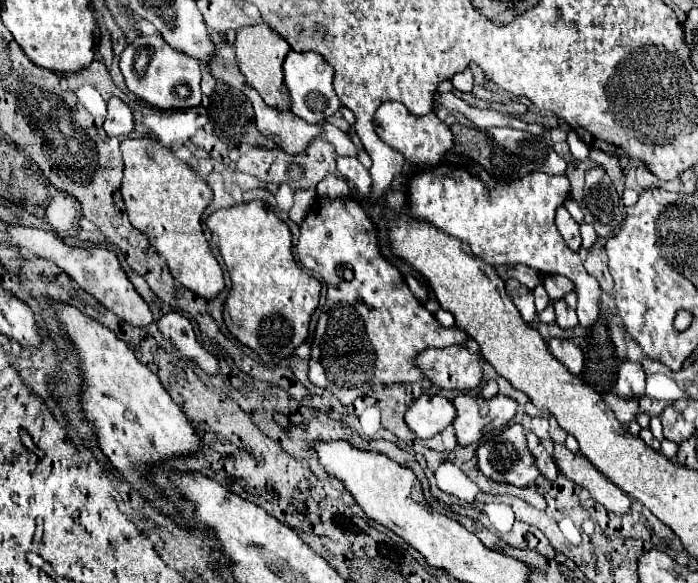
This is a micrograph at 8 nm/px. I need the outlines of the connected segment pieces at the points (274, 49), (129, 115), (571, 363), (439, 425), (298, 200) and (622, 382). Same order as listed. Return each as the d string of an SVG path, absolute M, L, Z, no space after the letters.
M258 23L246 29L240 29L236 35L236 57L238 57L238 65L248 81L248 85L252 85L260 97L264 99L266 105L278 107L278 109L288 109L288 93L284 89L284 75L282 75L282 63L290 51L290 45L272 29L268 29L268 25Z
M112 97L108 101L108 115L104 121L104 131L110 137L128 135L134 131L134 113L132 109L118 97Z
M550 339L548 341L548 349L550 349L550 353L562 363L562 365L566 365L566 369L570 371L570 373L574 373L574 375L580 375L580 371L582 371L582 367L584 367L584 355L582 355L582 351L580 351L580 347L574 343L574 341L570 341L570 339Z
M422 393L412 409L406 411L406 425L420 439L430 439L450 427L456 419L454 405L442 395L426 395Z
M298 190L293 195L293 205L292 209L288 211L290 213L290 219L294 221L294 223L302 223L304 221L304 217L306 217L307 212L310 210L310 207L314 204L316 199L316 191L315 190Z
M624 359L620 369L618 369L618 377L616 377L616 393L620 393L620 397L638 397L644 395L644 369L638 361L630 361Z

